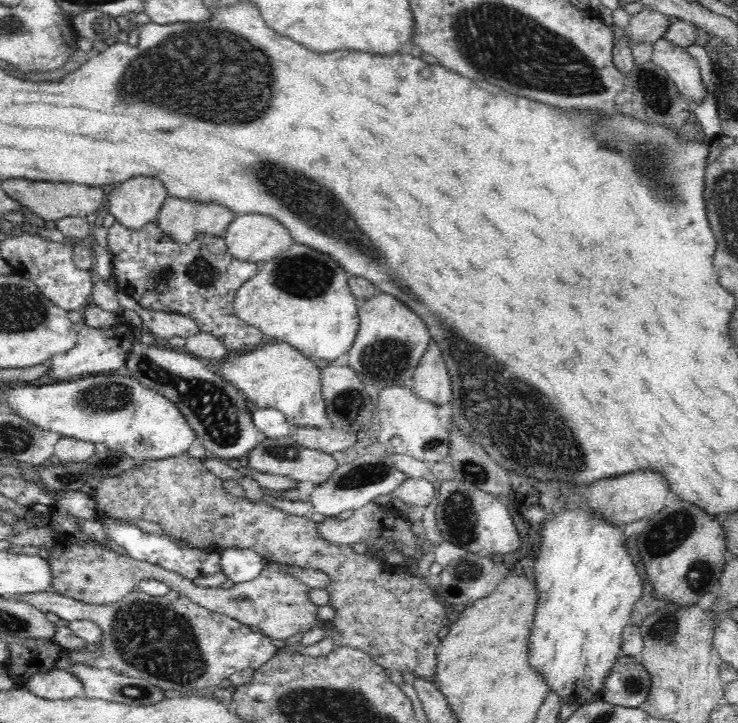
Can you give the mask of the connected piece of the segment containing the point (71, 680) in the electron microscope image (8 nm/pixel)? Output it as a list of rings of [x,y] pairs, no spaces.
[[[54,669],[48,674],[36,673],[26,684],[32,693],[46,700],[84,698],[84,683],[70,670]]]

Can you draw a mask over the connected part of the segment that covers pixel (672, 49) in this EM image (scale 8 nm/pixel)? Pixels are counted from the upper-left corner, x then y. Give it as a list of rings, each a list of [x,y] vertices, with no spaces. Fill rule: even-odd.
[[[658,39],[652,43],[651,61],[663,68],[679,92],[696,104],[705,93],[698,61],[686,53],[686,48]]]

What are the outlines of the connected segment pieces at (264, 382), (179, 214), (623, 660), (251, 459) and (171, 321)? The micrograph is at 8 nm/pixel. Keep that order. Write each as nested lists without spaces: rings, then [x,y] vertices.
[[[279,341],[244,356],[226,360],[223,378],[232,382],[234,387],[245,394],[248,401],[254,402],[259,408],[280,410],[286,415],[291,426],[327,428],[330,424],[321,392],[321,375],[322,368],[316,366],[312,358],[292,344]]]
[[[168,195],[156,222],[178,242],[190,242],[198,233],[224,235],[235,214],[216,201],[202,202]]]
[[[621,654],[606,675],[599,697],[610,704],[639,707],[650,687],[651,676],[637,657]]]
[[[292,436],[282,438],[262,437],[256,446],[246,455],[243,463],[262,474],[288,477],[294,481],[310,481],[314,484],[326,482],[338,468],[338,464],[328,453],[304,448],[295,442]]]
[[[117,290],[118,303],[124,309],[134,310],[143,320],[143,329],[160,339],[170,340],[181,337],[185,340],[199,334],[200,328],[190,316],[168,312],[152,311],[142,308],[136,301],[127,294]]]

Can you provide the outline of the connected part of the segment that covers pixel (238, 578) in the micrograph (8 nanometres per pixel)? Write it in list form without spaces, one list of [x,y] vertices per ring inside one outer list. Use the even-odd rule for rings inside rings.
[[[231,546],[219,550],[221,572],[234,583],[254,580],[266,560],[250,548]]]

